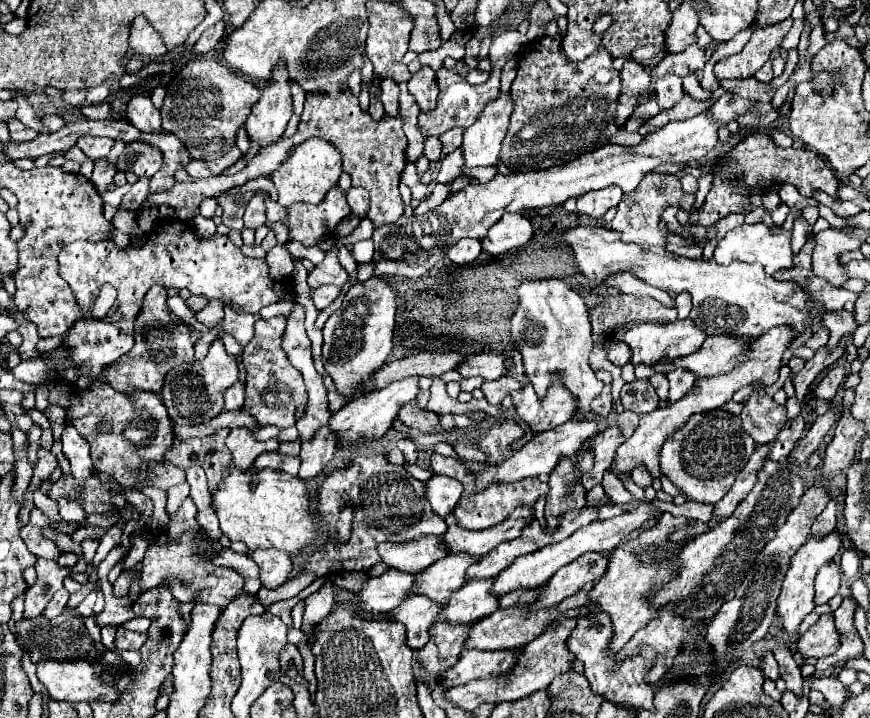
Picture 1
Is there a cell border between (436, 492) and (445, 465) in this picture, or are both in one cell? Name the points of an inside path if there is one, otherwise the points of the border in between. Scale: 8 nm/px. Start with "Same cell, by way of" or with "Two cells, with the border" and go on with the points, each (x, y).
Two cells, with the border (434, 474), (452, 477), (453, 479), (457, 479), (457, 481), (460, 481), (463, 484), (464, 491), (461, 495), (459, 504), (456, 506), (454, 512)

